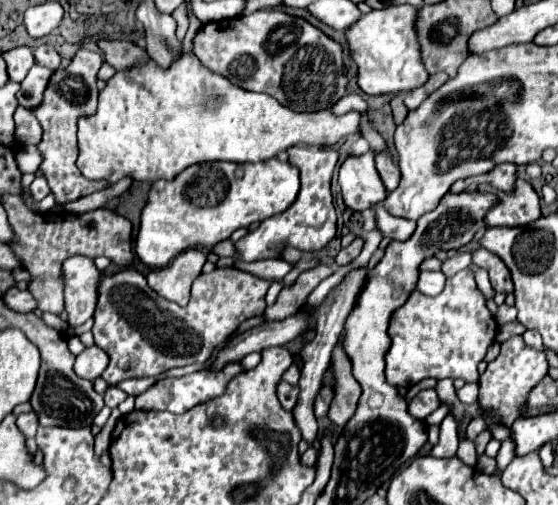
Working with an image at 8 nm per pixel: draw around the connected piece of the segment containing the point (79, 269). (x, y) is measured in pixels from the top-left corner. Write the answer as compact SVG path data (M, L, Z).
M70 256L62 264L62 282L68 324L80 326L94 314L98 268L86 256Z

